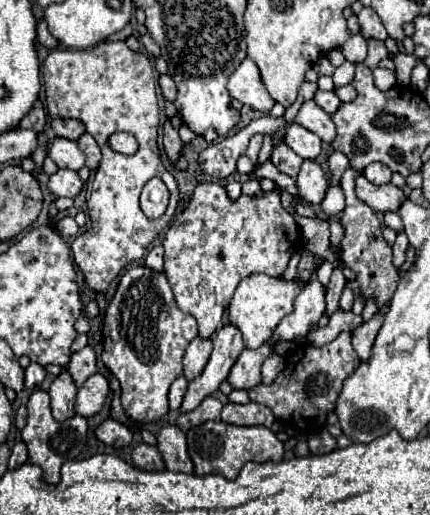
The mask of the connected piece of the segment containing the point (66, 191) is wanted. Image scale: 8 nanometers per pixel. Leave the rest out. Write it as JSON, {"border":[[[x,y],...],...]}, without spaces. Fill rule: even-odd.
{"border":[[[58,169],[54,175],[50,175],[46,187],[54,197],[76,197],[82,189],[82,181],[76,171]]]}

